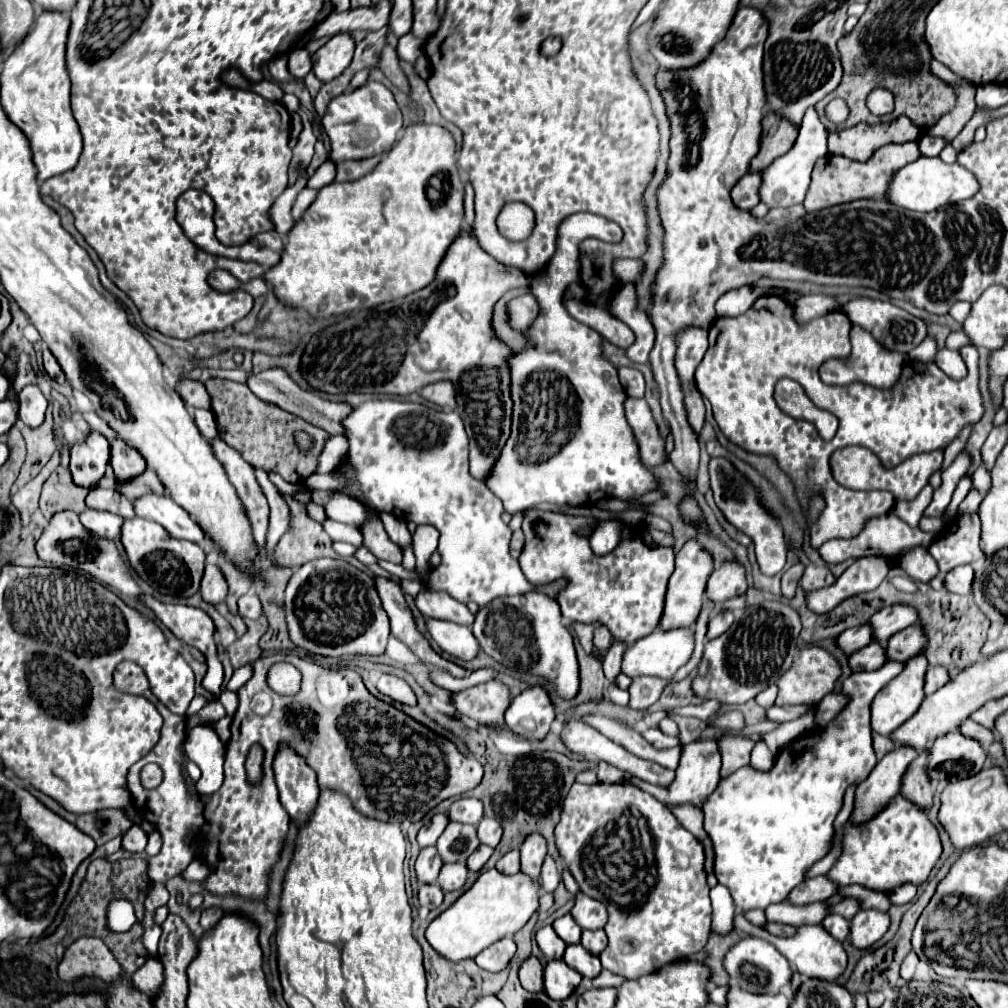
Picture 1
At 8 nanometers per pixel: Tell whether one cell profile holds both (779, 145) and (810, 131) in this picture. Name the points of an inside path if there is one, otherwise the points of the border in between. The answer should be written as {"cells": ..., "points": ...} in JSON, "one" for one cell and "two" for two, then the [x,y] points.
{"cells":"two","points":[[761,173],[778,157],[788,153],[794,146],[794,143],[797,141],[799,126]]}

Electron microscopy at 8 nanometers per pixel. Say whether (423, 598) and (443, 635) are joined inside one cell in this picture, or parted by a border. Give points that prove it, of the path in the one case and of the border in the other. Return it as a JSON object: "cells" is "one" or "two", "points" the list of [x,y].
{"cells":"two","points":[[428,619],[451,621],[452,623],[464,625],[464,627],[468,627],[468,629],[472,630]]}

